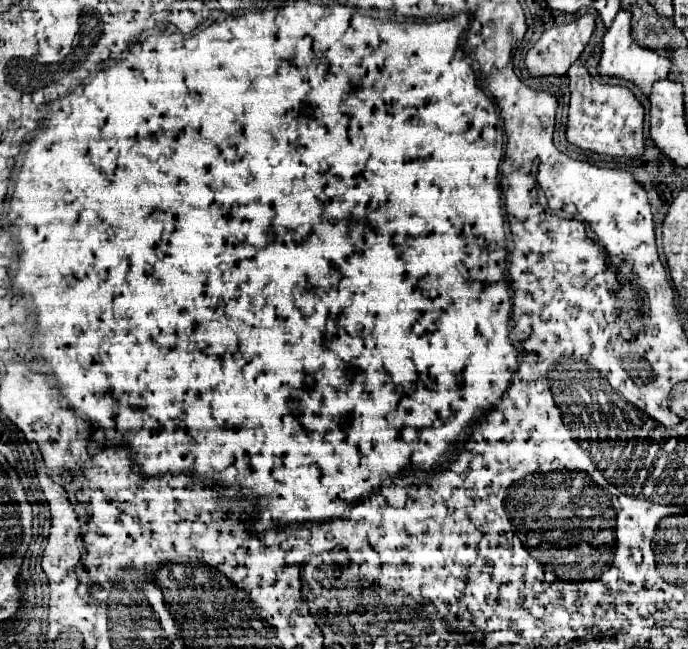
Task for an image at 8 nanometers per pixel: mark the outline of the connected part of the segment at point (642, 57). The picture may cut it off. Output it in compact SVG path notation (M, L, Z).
M620 10L612 22L612 26L608 28L608 32L604 34L604 46L602 46L602 58L598 64L598 74L600 76L614 76L614 78L624 78L628 82L634 82L646 96L650 96L652 84L658 80L668 78L672 68L672 62L660 54L656 54L650 48L642 48L638 46L638 42L632 38L630 34L630 16L628 12Z

